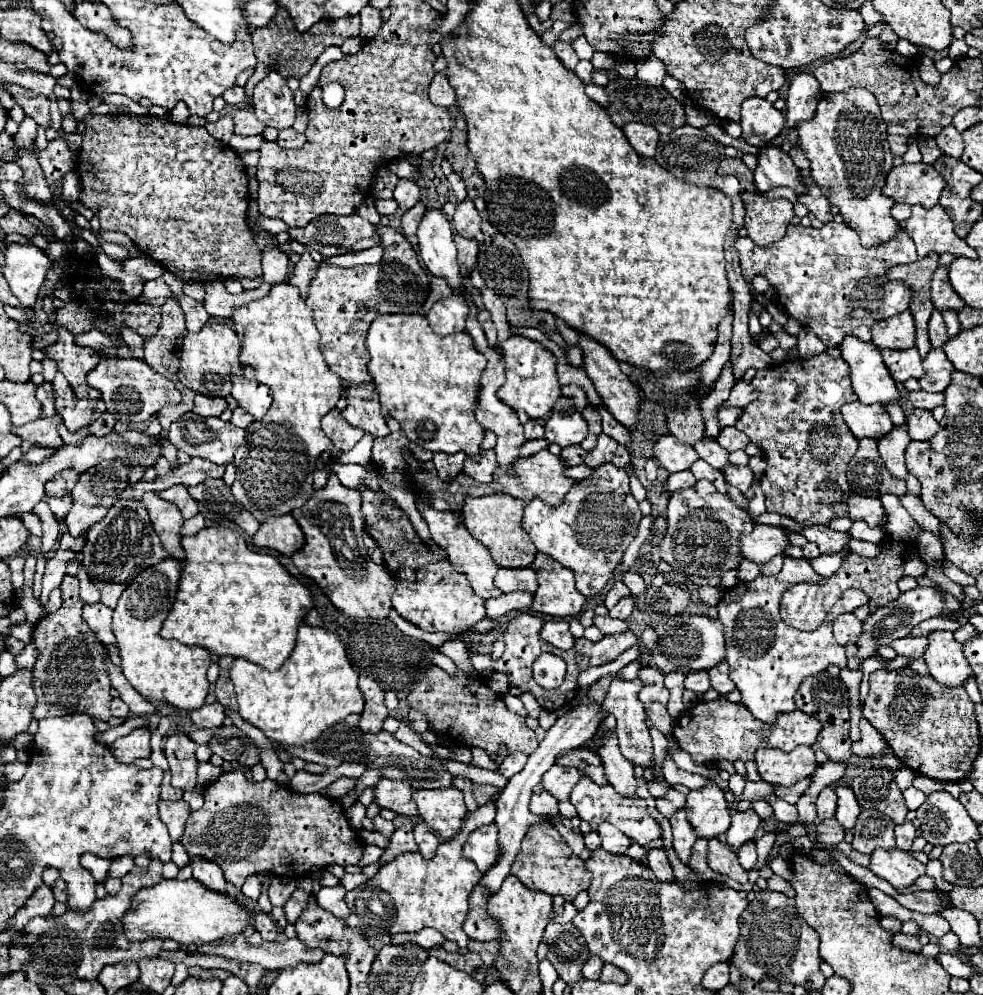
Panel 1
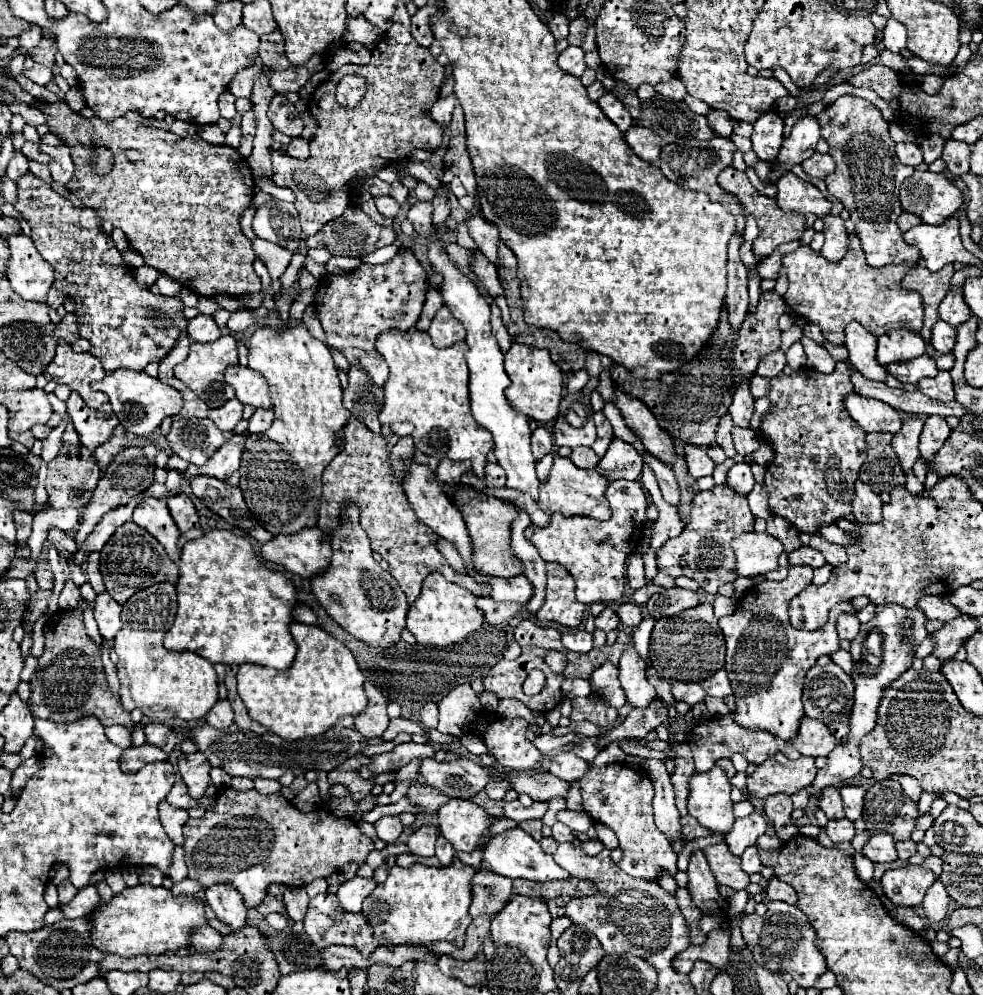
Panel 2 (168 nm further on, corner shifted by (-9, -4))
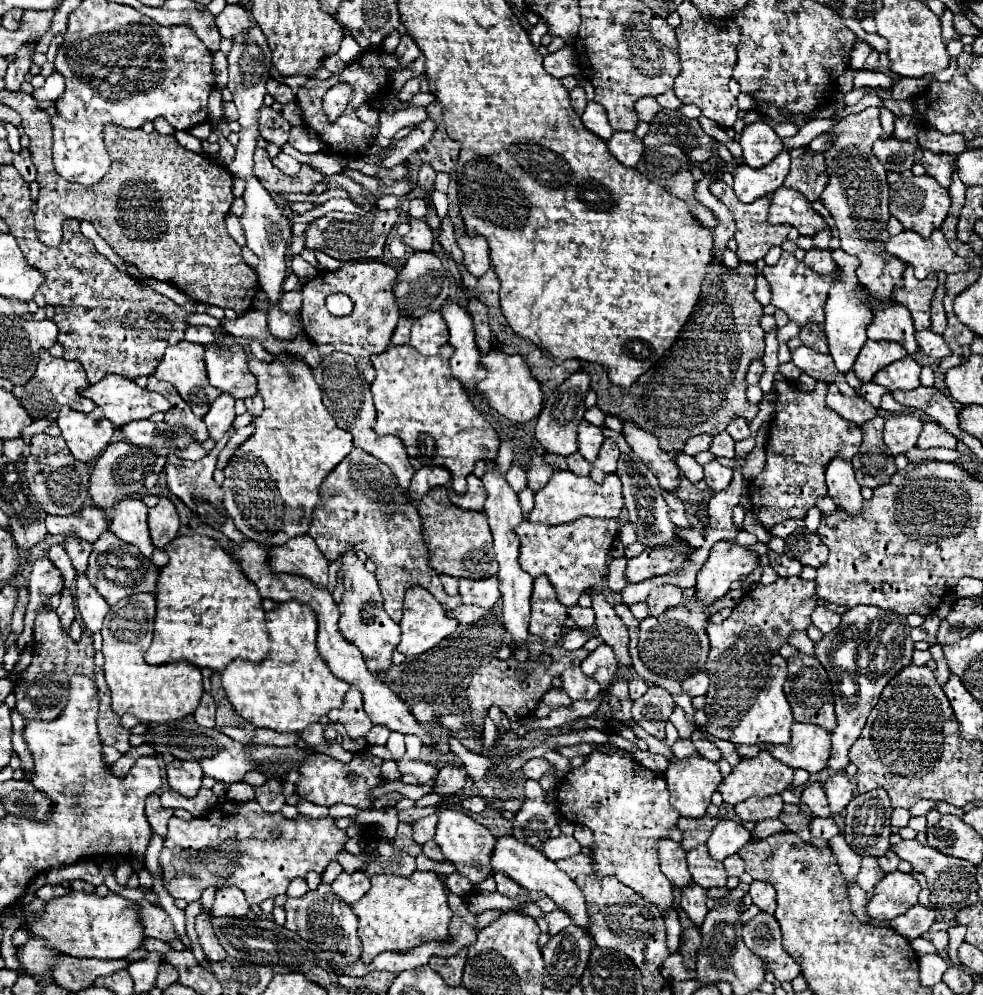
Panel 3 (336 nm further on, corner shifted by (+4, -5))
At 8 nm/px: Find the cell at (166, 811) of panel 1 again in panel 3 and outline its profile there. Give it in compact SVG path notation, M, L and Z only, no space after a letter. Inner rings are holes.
M150 794L146 798L146 818L148 818L148 824L152 826L152 830L160 836L166 836L166 828L168 828L168 820L170 816L174 814L174 810L168 810L168 808L162 808L160 806L160 798L158 794Z

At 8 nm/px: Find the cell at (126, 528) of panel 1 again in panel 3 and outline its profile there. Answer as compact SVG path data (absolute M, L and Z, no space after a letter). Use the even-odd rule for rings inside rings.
M104 532L94 542L94 550L90 554L86 576L88 576L88 580L92 580L94 588L102 594L102 598L110 606L114 606L118 600L128 598L128 596L138 594L138 592L150 592L152 594L156 590L158 570L154 568L154 564L148 558L140 556L140 552L136 552L136 548L120 542L116 536L112 536L112 532Z

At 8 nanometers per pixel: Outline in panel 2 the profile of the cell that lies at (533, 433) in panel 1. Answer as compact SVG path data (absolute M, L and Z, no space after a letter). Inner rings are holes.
M537 427L533 431L531 449L533 449L535 459L541 459L541 455L547 455L553 449L553 437L551 437L551 433L545 427Z

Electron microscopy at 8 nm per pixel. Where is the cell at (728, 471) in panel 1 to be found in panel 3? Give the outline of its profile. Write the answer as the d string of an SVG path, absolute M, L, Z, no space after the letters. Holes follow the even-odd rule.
M712 460L704 466L704 482L708 484L708 488L712 488L714 492L724 490L732 480L732 470L724 468L720 462Z

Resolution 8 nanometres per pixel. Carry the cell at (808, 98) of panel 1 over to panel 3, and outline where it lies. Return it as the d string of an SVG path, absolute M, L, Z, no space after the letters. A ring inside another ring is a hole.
M782 150L782 156L776 156L776 160L772 160L760 170L748 168L746 164L738 164L734 172L734 194L746 204L750 204L766 196L768 192L780 188L788 174L788 168L790 168L790 156L786 150Z

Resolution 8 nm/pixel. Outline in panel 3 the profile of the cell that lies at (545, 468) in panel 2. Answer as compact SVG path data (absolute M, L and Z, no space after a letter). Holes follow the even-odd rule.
M526 488L526 490L522 490L522 492L518 494L518 500L520 500L520 506L522 506L522 516L528 518L530 510L534 508L534 494L528 492L528 488Z

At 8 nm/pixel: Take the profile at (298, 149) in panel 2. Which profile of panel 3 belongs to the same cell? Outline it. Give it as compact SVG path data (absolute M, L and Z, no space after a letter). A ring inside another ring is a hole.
M280 152L280 154L272 160L272 164L274 164L278 170L282 170L286 176L294 176L294 174L300 170L300 162L294 160L292 156L284 154L284 152Z

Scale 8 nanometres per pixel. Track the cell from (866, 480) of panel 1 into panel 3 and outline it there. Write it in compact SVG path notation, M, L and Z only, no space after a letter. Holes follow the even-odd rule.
M876 416L874 420L860 426L864 432L864 442L858 448L856 456L852 458L856 480L860 486L876 488L896 472L894 454L882 442L882 426L884 426L882 416Z

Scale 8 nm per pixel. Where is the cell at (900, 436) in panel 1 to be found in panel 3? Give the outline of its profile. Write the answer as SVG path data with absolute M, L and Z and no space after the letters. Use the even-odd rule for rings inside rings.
M892 414L884 424L884 444L892 454L908 452L916 446L916 440L922 432L922 420L914 414Z

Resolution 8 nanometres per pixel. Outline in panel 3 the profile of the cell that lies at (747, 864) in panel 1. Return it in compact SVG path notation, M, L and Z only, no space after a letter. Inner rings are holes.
M738 854L726 858L726 860L724 860L724 868L726 868L728 876L736 876L736 878L740 878L740 876L744 874L744 862L740 860Z

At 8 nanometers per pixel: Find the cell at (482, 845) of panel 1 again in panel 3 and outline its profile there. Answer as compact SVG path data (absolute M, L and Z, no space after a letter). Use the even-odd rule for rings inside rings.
M512 836L498 838L496 854L492 854L492 870L506 874L508 878L516 880L522 888L544 892L550 900L554 900L554 904L562 912L566 912L570 916L570 920L578 928L586 930L590 926L590 918L588 918L588 912L586 912L586 902L584 902L584 896L582 896L580 888L576 888L576 884L566 876L566 872L562 872L554 862L544 858L540 850L534 850L532 846L522 844L516 838L512 838Z

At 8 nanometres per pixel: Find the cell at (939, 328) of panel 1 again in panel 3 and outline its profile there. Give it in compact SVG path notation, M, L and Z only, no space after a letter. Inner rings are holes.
M920 330L920 332L916 332L916 342L918 342L920 350L924 354L932 356L934 360L942 360L942 358L946 358L946 356L952 354L950 348L948 348L948 344L944 342L944 338L938 336L938 334L934 334L932 330Z

